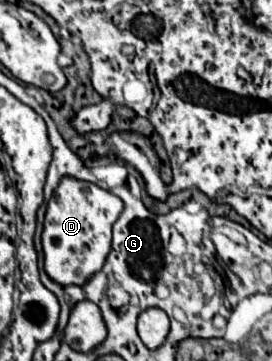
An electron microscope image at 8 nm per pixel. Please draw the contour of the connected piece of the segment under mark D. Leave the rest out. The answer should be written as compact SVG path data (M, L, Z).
M61 179L49 201L43 229L45 271L59 285L83 287L107 261L111 251L111 229L123 211L121 199L113 193L77 179Z

